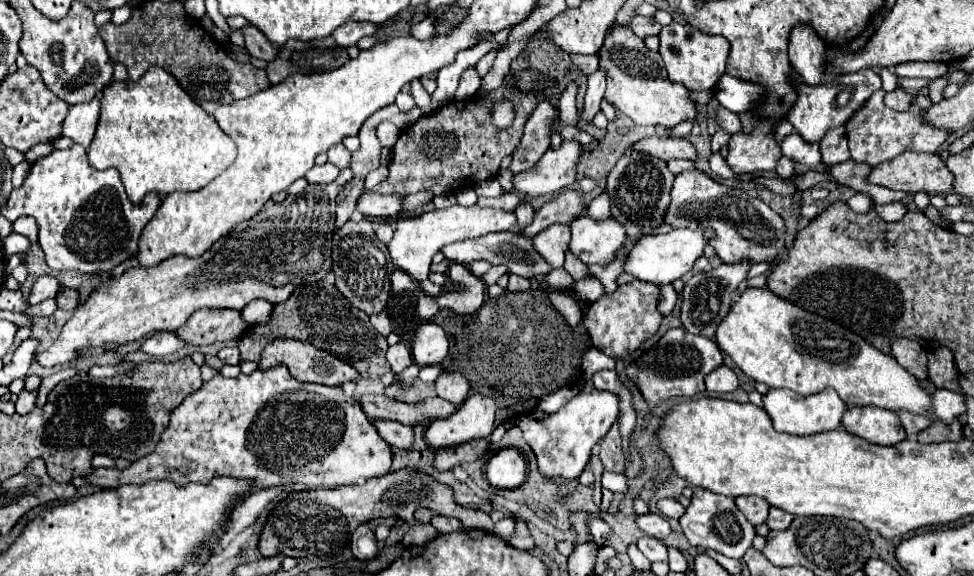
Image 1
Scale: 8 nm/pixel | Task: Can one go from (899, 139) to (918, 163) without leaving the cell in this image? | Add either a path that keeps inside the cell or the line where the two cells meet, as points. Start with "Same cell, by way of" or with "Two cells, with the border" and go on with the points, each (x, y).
Two cells, with the border (872, 167), (877, 166), (882, 162), (893, 160), (894, 158), (896, 158), (896, 156), (901, 156), (904, 152), (907, 151), (926, 154), (938, 153)

